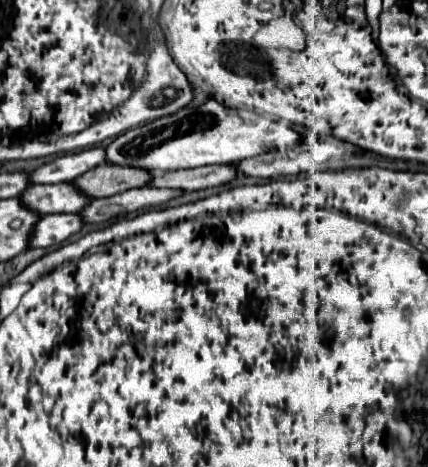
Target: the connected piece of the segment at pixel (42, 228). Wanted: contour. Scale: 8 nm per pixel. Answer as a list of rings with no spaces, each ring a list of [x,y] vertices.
[[[54,213],[44,215],[34,229],[30,247],[52,247],[64,243],[68,237],[76,235],[84,225],[80,213]]]

